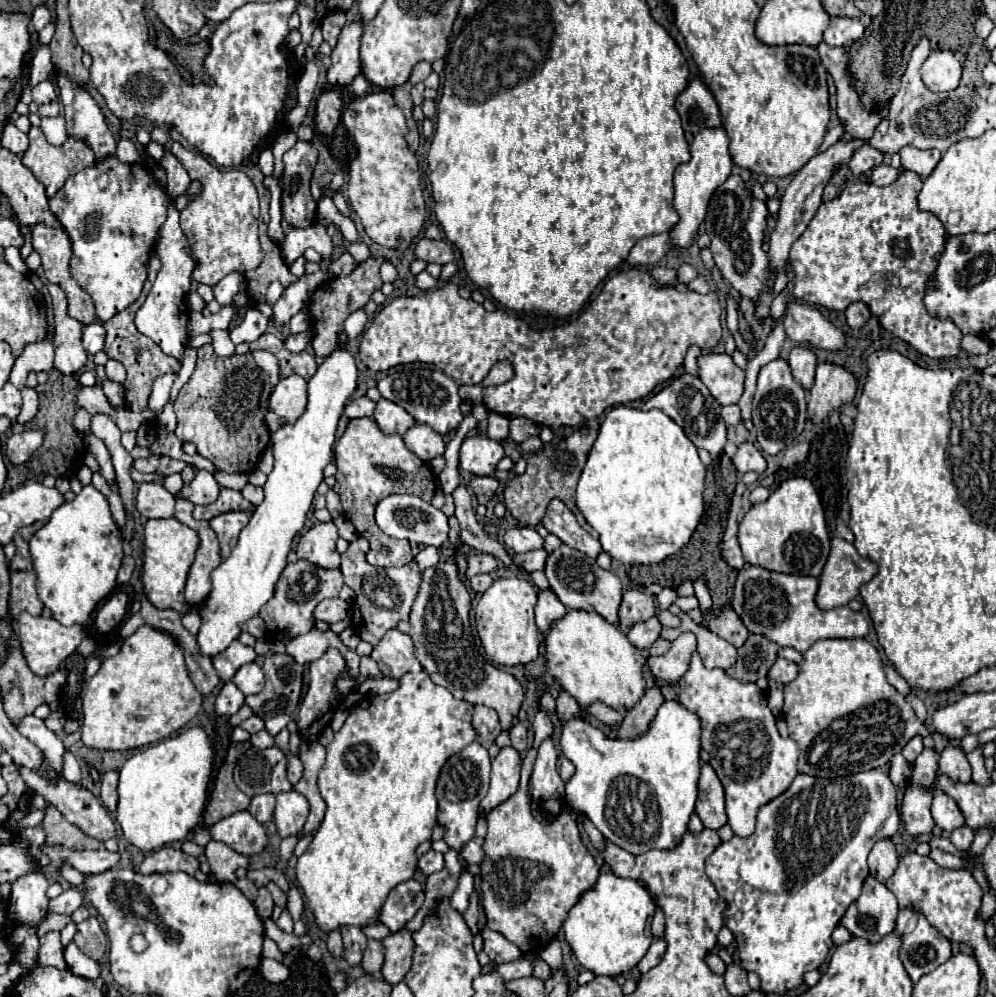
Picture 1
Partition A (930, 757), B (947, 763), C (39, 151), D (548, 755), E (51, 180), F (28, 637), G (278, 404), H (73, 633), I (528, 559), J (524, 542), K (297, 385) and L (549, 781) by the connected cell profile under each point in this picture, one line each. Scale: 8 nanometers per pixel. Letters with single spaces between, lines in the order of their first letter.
A
B
C E
D L
F H
G K
I
J

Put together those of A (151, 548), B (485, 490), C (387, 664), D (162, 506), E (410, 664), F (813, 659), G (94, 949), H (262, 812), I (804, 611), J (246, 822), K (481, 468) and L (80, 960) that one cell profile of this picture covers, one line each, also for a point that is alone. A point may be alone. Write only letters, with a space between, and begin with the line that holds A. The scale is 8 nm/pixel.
A
B
C E
D
F
G
H
I
J
K
L

